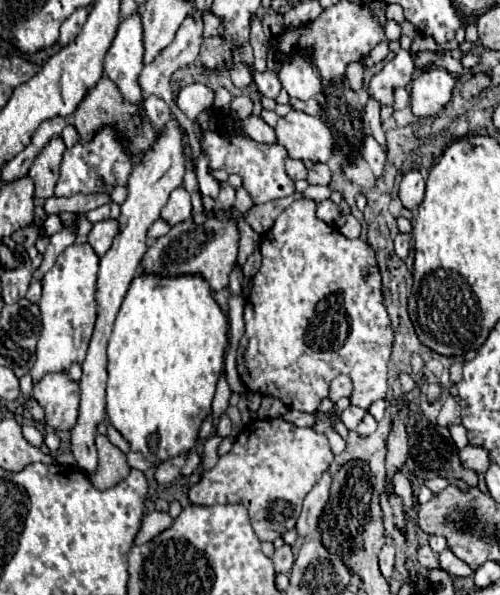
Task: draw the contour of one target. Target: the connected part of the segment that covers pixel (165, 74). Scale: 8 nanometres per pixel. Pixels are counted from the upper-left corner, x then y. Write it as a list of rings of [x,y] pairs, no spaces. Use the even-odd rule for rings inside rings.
[[[186,16],[186,20],[182,22],[182,26],[178,28],[176,32],[176,38],[174,42],[162,50],[162,54],[152,62],[152,64],[146,64],[138,76],[138,84],[142,88],[142,92],[146,96],[154,94],[162,100],[166,100],[166,104],[170,106],[170,111],[172,115],[177,119],[178,123],[186,130],[189,140],[190,148],[192,150],[192,166],[194,166],[194,171],[196,172],[196,164],[198,156],[201,154],[201,146],[197,139],[196,133],[194,132],[193,121],[186,117],[186,115],[179,110],[176,105],[175,98],[172,96],[172,88],[170,88],[170,76],[178,70],[178,68],[186,68],[188,64],[194,64],[196,58],[198,58],[198,52],[200,52],[200,46],[202,46],[202,20],[194,20],[192,16]]]

